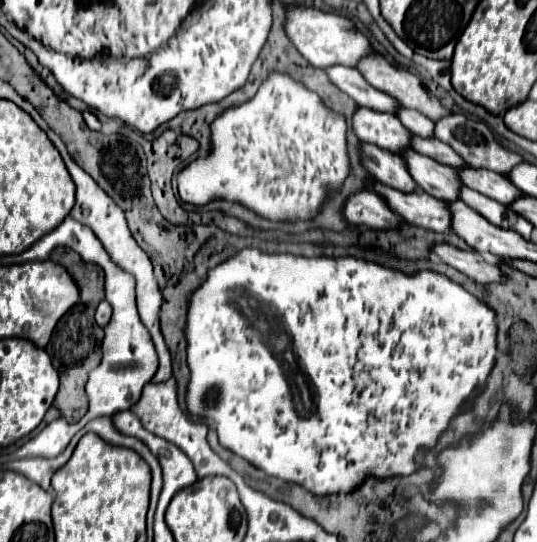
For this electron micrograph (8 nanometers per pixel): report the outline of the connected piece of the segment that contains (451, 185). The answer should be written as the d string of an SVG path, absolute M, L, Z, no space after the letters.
M414 149L398 153L410 171L410 177L416 185L420 185L422 191L428 195L440 199L440 201L454 201L458 199L458 177L454 175L454 167L446 167L442 163L436 163L434 159L416 153Z

